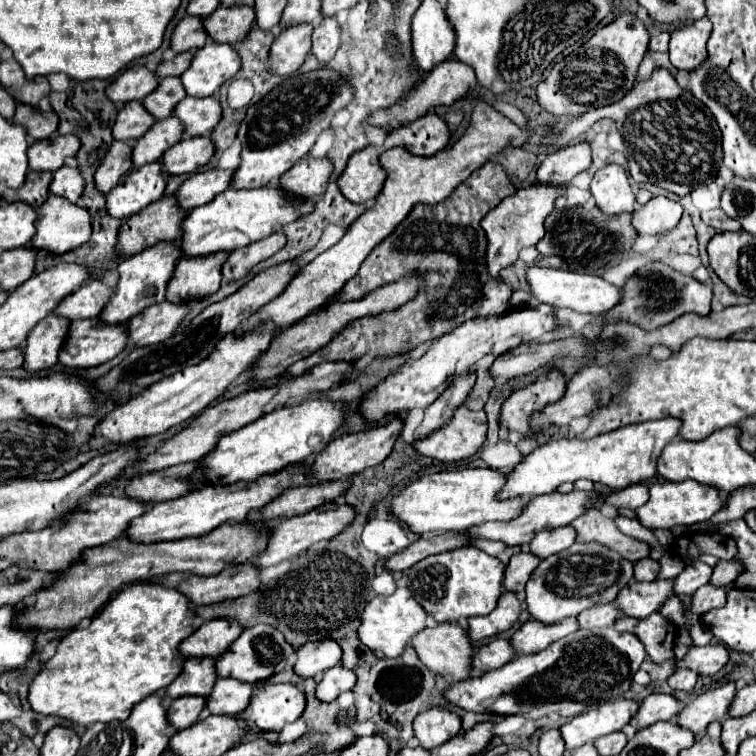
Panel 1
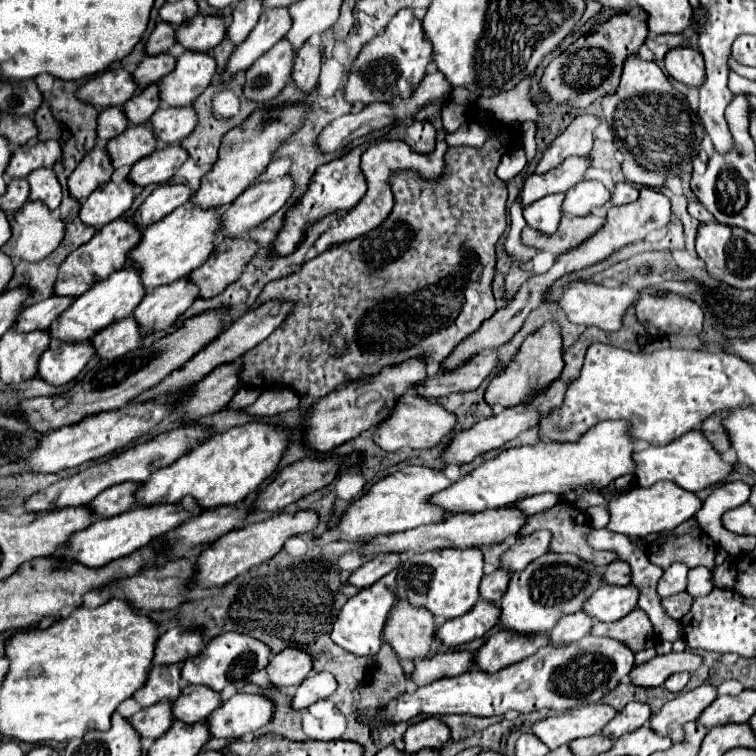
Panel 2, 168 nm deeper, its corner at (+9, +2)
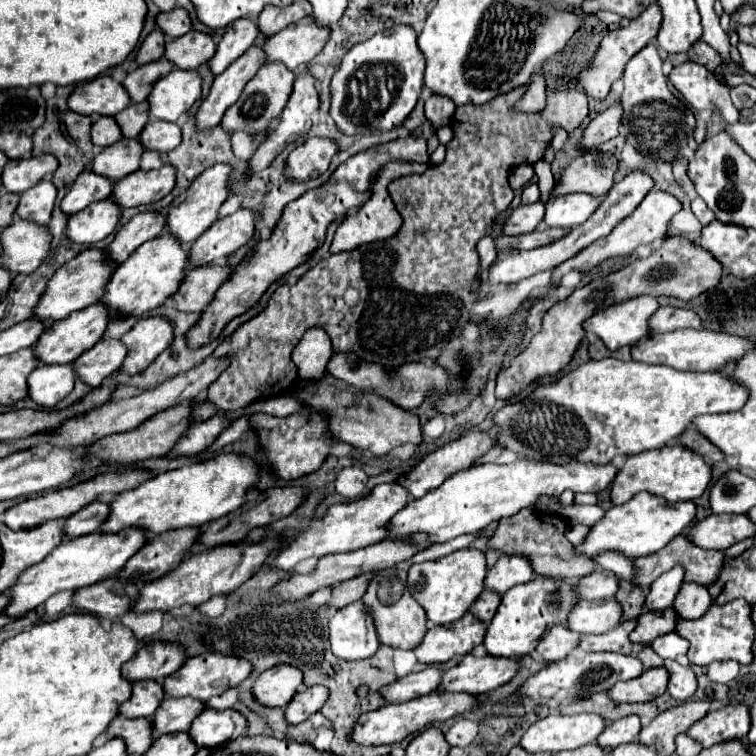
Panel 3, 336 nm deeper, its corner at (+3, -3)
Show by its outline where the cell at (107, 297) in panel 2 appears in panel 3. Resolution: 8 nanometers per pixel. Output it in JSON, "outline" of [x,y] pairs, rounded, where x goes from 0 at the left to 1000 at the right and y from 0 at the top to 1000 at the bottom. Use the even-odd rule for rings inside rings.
{"outline":[[[122,401],[116,406],[111,406],[108,411],[93,414],[85,425],[71,425],[61,433],[61,438],[53,443],[50,454],[45,456],[45,464],[53,475],[53,480],[61,483],[82,483],[82,480],[98,480],[114,462],[119,462],[122,456],[127,456],[138,438],[143,433],[143,414],[138,414],[138,403]]]}

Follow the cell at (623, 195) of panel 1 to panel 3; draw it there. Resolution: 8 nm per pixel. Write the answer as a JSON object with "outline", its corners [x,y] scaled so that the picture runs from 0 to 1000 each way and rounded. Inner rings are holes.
{"outline":[[[754,255],[733,261],[722,269],[720,295],[725,300],[762,300],[770,298],[791,274],[796,263],[778,255]]]}

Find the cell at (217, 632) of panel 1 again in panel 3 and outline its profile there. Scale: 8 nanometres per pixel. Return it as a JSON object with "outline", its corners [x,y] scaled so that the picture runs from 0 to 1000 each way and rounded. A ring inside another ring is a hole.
{"outline":[[[198,848],[185,856],[180,869],[161,882],[164,896],[172,901],[204,898],[214,901],[228,893],[243,877],[243,858],[238,853],[222,853],[222,848]]]}

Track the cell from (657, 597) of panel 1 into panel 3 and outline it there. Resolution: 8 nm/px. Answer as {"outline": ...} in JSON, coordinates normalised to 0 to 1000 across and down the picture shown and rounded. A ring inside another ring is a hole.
{"outline":[[[810,790],[799,795],[767,795],[749,827],[765,837],[802,837],[823,821],[823,800]]]}

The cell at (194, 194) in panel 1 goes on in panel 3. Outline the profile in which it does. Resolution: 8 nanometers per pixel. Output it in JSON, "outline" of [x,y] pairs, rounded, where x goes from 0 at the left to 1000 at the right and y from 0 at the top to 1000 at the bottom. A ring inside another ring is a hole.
{"outline":[[[190,279],[177,284],[151,313],[143,324],[143,337],[161,348],[172,335],[177,335],[188,321],[206,316],[220,303],[220,284],[217,279]]]}

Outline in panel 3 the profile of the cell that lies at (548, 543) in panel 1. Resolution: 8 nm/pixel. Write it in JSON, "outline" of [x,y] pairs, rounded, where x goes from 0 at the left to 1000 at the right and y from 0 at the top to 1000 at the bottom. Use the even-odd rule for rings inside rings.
{"outline":[[[664,734],[659,739],[659,745],[646,755],[640,774],[643,774],[643,779],[669,784],[675,776],[698,771],[704,763],[706,763],[704,747],[698,747],[698,742],[693,742],[693,737]]]}

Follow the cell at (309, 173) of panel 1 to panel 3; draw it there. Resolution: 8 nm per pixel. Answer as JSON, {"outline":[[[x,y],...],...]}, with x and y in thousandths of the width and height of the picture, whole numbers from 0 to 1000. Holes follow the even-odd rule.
{"outline":[[[315,276],[312,282],[288,290],[272,308],[267,308],[251,332],[251,348],[257,353],[294,348],[312,329],[325,324],[336,313],[339,279]]]}

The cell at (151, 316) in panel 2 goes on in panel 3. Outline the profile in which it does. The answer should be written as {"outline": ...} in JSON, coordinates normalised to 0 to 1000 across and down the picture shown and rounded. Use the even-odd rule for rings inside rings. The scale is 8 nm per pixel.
{"outline":[[[217,417],[185,422],[161,446],[161,454],[169,459],[169,470],[159,491],[180,496],[193,488],[228,454],[228,425]]]}

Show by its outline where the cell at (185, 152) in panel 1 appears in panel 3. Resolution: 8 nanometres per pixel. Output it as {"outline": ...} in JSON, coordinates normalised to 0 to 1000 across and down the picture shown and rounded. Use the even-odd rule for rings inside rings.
{"outline":[[[217,218],[214,224],[201,226],[180,226],[164,234],[164,239],[153,239],[151,263],[159,274],[196,271],[220,261],[233,245],[233,224],[228,218]]]}

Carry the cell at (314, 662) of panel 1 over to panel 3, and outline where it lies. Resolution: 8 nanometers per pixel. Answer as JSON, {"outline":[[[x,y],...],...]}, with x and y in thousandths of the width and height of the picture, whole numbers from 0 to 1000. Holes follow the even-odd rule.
{"outline":[[[365,880],[349,888],[333,909],[339,925],[354,935],[376,935],[402,903],[402,893],[389,880]]]}

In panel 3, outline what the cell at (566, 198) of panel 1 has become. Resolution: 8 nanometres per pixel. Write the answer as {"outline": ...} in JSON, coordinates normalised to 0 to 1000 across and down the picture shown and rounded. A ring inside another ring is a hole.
{"outline":[[[712,266],[706,271],[688,271],[667,298],[667,311],[690,311],[704,308],[720,290],[720,269]]]}

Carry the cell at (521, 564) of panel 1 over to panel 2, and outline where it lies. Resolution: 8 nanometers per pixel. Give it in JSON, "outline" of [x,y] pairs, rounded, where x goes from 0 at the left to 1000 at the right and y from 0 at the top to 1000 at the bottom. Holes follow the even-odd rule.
{"outline":[[[661,751],[653,759],[640,762],[635,770],[635,788],[659,802],[659,794],[664,791],[664,783],[669,780],[672,767],[675,762],[669,762],[669,757],[661,757]]]}

